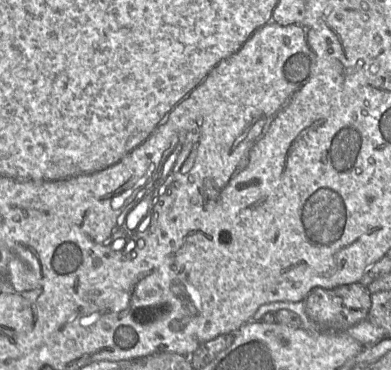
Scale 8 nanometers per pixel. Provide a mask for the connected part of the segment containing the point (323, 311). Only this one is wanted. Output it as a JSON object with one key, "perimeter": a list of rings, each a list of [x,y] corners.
{"perimeter":[[[359,282],[333,289],[315,287],[304,299],[304,305],[321,332],[347,331],[368,318],[372,294]]]}

